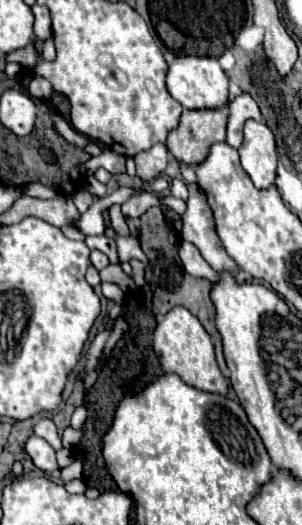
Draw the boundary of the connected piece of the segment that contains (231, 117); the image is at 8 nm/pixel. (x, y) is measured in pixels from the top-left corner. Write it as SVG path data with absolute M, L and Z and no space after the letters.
M240 94L228 104L228 128L226 128L226 142L234 148L242 144L242 128L248 118L260 120L260 108L250 94Z

